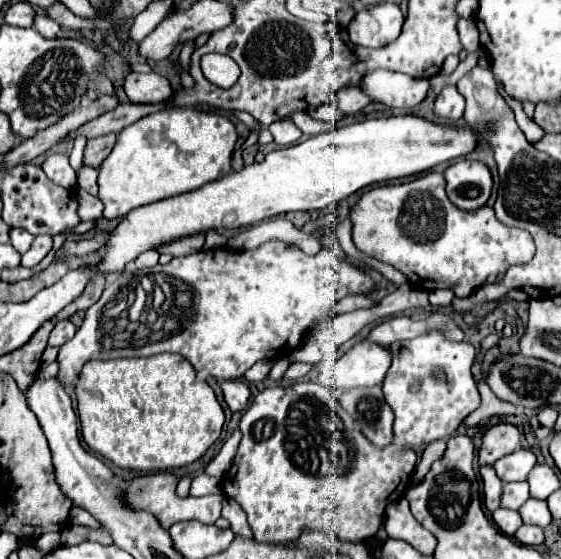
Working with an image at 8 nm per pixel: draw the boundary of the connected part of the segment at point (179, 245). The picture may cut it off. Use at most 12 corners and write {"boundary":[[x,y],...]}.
{"boundary":[[187,235],[163,245],[175,257],[201,251],[205,235]]}

